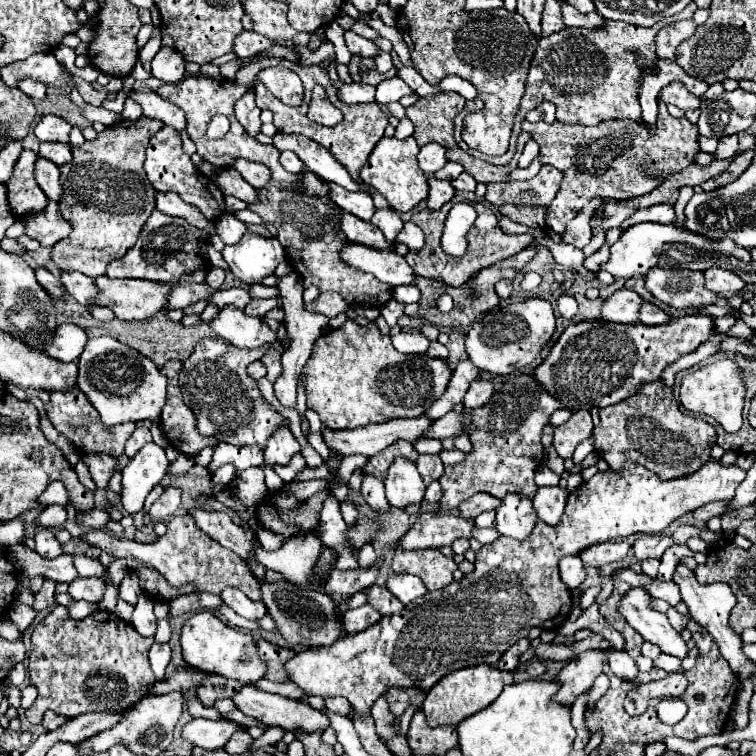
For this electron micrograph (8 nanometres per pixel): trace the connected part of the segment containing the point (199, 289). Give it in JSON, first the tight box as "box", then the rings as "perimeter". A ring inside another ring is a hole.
{"box":[164,283,214,309],"perimeter":[[[206,283],[176,285],[176,289],[168,293],[168,301],[164,303],[164,309],[184,309],[200,299],[208,299],[212,293],[214,289],[210,289]]]}

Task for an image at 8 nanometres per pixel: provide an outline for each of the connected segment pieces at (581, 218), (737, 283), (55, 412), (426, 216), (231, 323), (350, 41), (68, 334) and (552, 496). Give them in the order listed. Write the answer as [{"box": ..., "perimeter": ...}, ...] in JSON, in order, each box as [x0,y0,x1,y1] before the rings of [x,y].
[{"box":[560,199,612,249],"perimeter":[[[594,199],[594,201],[590,201],[588,205],[584,205],[584,207],[580,209],[580,213],[578,213],[572,221],[566,223],[566,229],[564,229],[564,233],[560,235],[564,243],[570,243],[570,245],[574,245],[574,247],[578,247],[578,249],[584,249],[584,245],[588,245],[588,241],[590,241],[590,237],[592,237],[592,233],[590,233],[590,223],[588,223],[588,221],[590,221],[592,213],[596,211],[596,207],[600,205],[600,201],[612,201],[612,199]]]},{"box":[704,267,744,293],"perimeter":[[[710,267],[708,271],[704,271],[704,287],[708,291],[714,291],[714,293],[738,293],[744,289],[744,281],[728,271],[728,269],[722,269],[722,267]]]},{"box":[46,385,136,457],"perimeter":[[[74,385],[70,391],[64,391],[64,393],[50,391],[50,403],[46,403],[46,413],[48,413],[48,419],[52,421],[52,425],[62,435],[66,435],[80,453],[92,453],[92,451],[100,453],[102,451],[112,457],[118,457],[124,453],[124,443],[136,429],[136,424],[132,422],[120,424],[116,429],[104,427],[96,409],[92,409],[88,397],[84,397],[84,393],[78,389],[78,385]]]},{"box":[406,201,532,287],"perimeter":[[[450,201],[448,205],[444,205],[438,213],[424,213],[418,211],[412,215],[412,221],[424,231],[426,235],[426,243],[420,251],[410,251],[406,255],[406,261],[408,265],[412,265],[412,269],[420,275],[420,277],[426,277],[426,279],[434,279],[434,281],[440,281],[440,283],[446,283],[450,287],[460,287],[464,285],[476,271],[480,269],[486,269],[494,263],[500,263],[500,259],[508,259],[516,253],[520,253],[522,249],[526,249],[530,243],[532,243],[532,235],[530,233],[524,233],[524,235],[504,235],[498,227],[498,217],[496,213],[482,205],[482,203],[472,203],[478,217],[474,221],[474,235],[468,239],[468,247],[466,247],[466,253],[462,257],[452,257],[448,255],[442,245],[440,245],[440,237],[442,237],[442,229],[444,229],[444,219],[446,219],[446,213],[450,211],[450,207],[454,205],[454,201]]]},{"box":[210,307,278,349],"perimeter":[[[236,307],[222,309],[210,325],[220,339],[232,343],[234,347],[256,349],[266,343],[272,345],[278,341],[276,331],[272,331],[262,319],[250,317]]]},{"box":[346,31,380,57],"perimeter":[[[346,31],[346,45],[352,55],[360,55],[360,57],[376,57],[380,51],[380,47],[374,41],[368,41],[352,31]]]},{"box":[44,323,88,363],"perimeter":[[[64,323],[56,329],[56,337],[52,337],[52,341],[44,345],[44,353],[52,359],[68,363],[68,361],[76,361],[80,357],[86,343],[88,343],[88,337],[80,327]]]},{"box":[532,487,568,525],"perimeter":[[[538,487],[532,503],[538,513],[538,519],[548,525],[558,525],[564,513],[568,491],[560,487]]]}]

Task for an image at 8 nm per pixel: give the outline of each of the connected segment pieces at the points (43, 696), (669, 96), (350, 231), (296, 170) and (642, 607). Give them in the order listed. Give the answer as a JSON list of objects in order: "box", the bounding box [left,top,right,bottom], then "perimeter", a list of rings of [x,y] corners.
[{"box":[26,605,156,725],"perimeter":[[[58,605],[32,631],[28,677],[38,689],[38,697],[26,711],[26,719],[38,725],[46,709],[68,719],[84,713],[130,709],[156,681],[148,661],[152,643],[152,637],[142,637],[116,613],[96,611],[84,621],[74,621],[68,617],[68,609]]]},{"box":[658,81,700,109],"perimeter":[[[672,81],[670,85],[666,85],[660,93],[658,93],[658,101],[666,103],[666,105],[676,105],[680,109],[698,109],[700,107],[700,99],[692,97],[692,93],[688,93],[688,89],[680,83],[680,81]]]},{"box":[340,211,394,249],"perimeter":[[[340,211],[340,223],[342,223],[342,231],[346,233],[346,237],[352,243],[374,247],[374,249],[392,249],[394,247],[394,243],[386,241],[384,233],[380,233],[380,229],[376,229],[376,225],[372,225],[368,221],[360,221],[358,217],[352,217],[350,213]]]},{"box":[280,151,308,175],"perimeter":[[[286,151],[280,153],[280,163],[288,173],[294,173],[294,175],[302,175],[308,171],[306,165],[296,157],[296,153],[286,153]]]},{"box":[620,587,688,659],"perimeter":[[[634,587],[624,597],[620,613],[626,617],[628,625],[632,625],[646,641],[658,645],[662,653],[684,659],[688,655],[686,641],[668,623],[668,617],[664,613],[656,613],[654,609],[650,609],[650,601],[652,597],[644,589]]]}]

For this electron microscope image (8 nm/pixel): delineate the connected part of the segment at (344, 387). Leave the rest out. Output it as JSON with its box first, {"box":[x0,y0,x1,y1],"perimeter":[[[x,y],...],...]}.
{"box":[304,319,450,429],"perimeter":[[[348,319],[342,327],[326,331],[316,339],[312,355],[304,365],[304,393],[306,403],[312,411],[320,415],[320,421],[328,429],[356,429],[370,423],[384,423],[390,419],[420,417],[434,399],[438,399],[450,381],[450,367],[442,359],[426,357],[408,357],[398,353],[390,337],[382,335],[374,323],[360,327],[356,321]]]}

